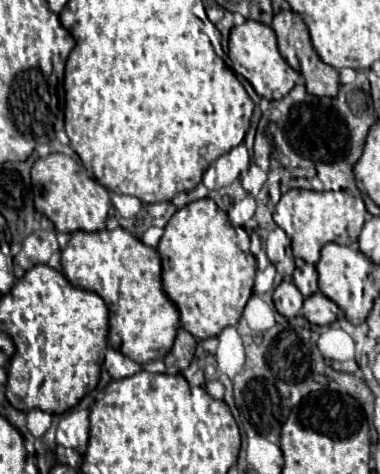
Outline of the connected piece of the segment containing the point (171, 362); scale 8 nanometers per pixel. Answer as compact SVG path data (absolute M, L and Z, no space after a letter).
M178 328L178 336L174 340L174 346L172 346L170 354L164 358L164 362L168 366L178 366L180 370L184 370L194 356L194 348L196 348L196 338L190 332Z

